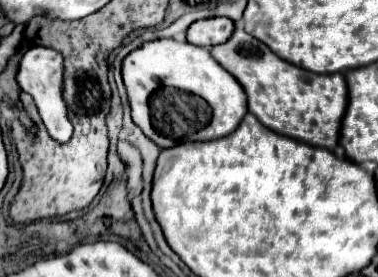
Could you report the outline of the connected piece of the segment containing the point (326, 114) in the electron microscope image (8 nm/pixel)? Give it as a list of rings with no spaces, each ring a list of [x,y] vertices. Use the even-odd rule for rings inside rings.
[[[235,27],[231,37],[225,43],[213,45],[209,51],[211,51],[211,57],[223,69],[227,69],[239,81],[239,85],[245,89],[249,113],[253,113],[267,129],[271,129],[279,135],[299,139],[303,143],[311,143],[315,147],[323,147],[323,149],[337,147],[339,127],[341,127],[341,119],[343,119],[345,105],[347,105],[347,83],[345,83],[345,77],[341,73],[317,75],[317,73],[305,71],[301,67],[295,67],[295,65],[279,59],[267,45],[263,45],[261,41],[257,41],[255,37],[245,33],[243,27]]]

